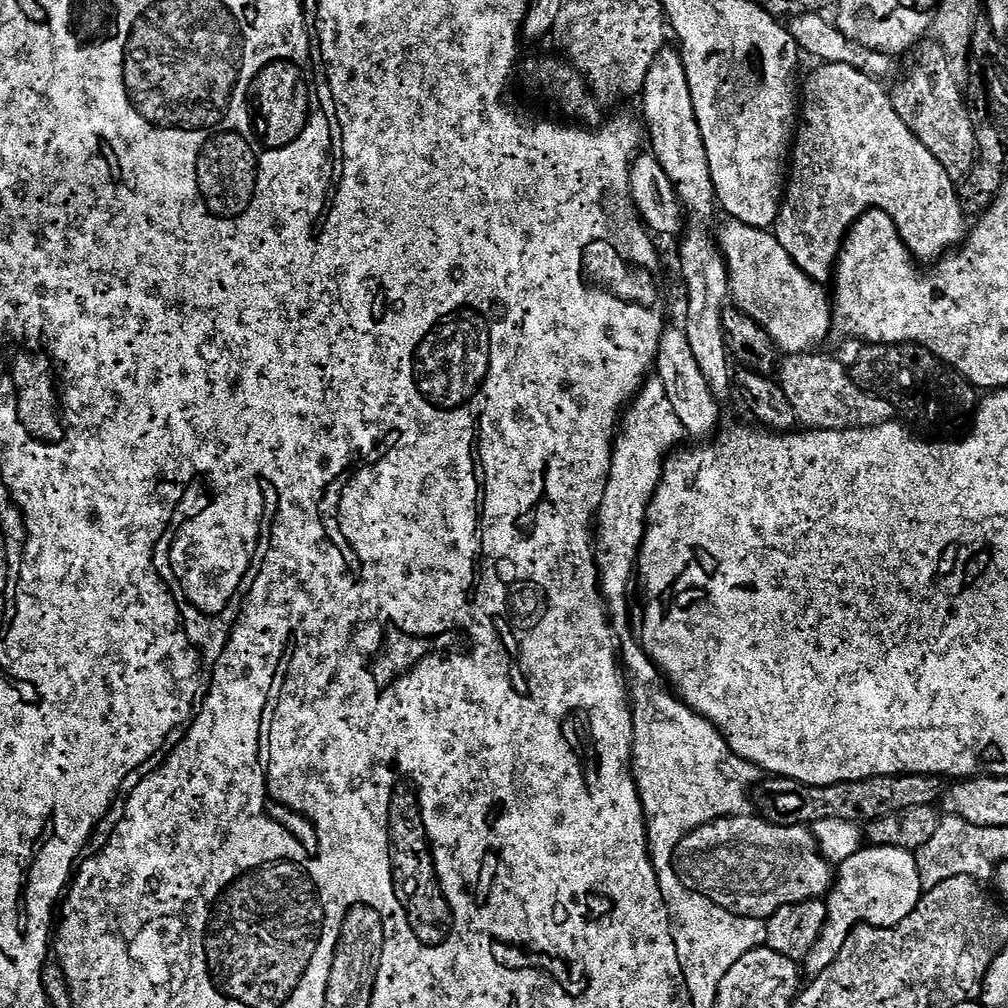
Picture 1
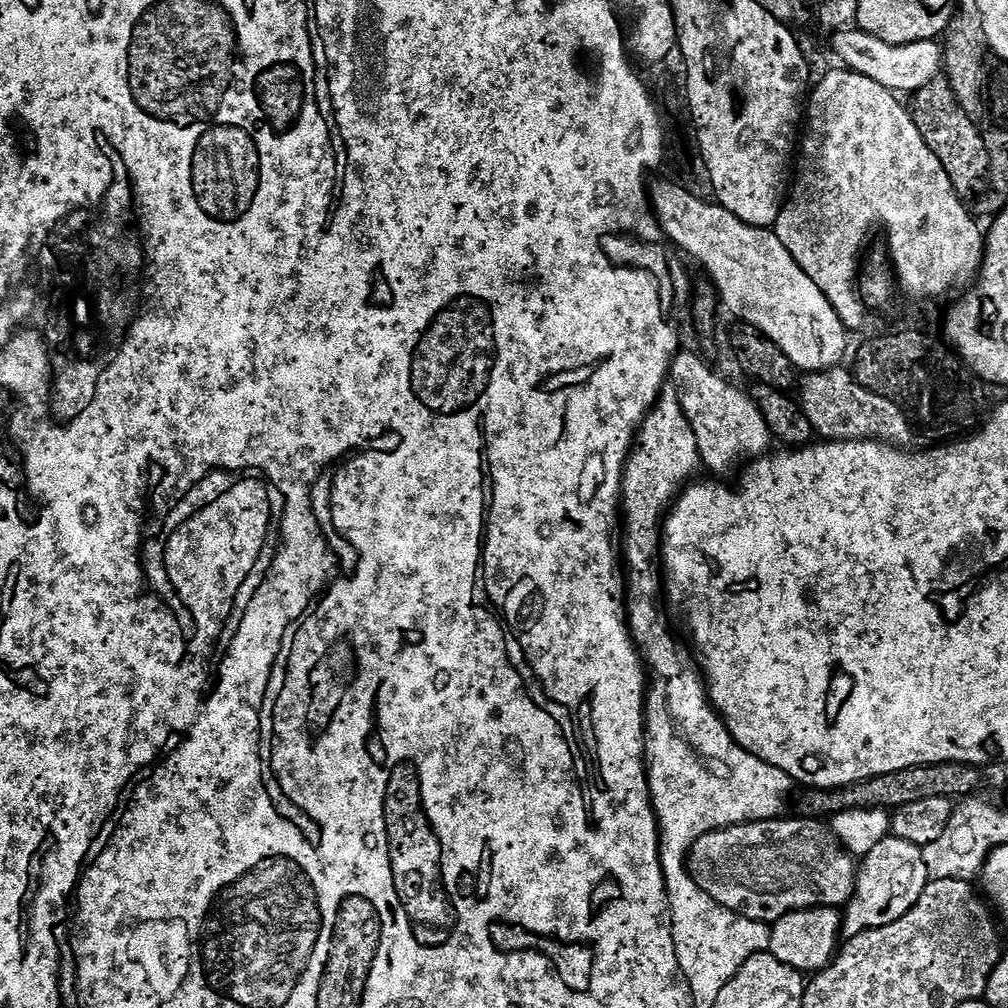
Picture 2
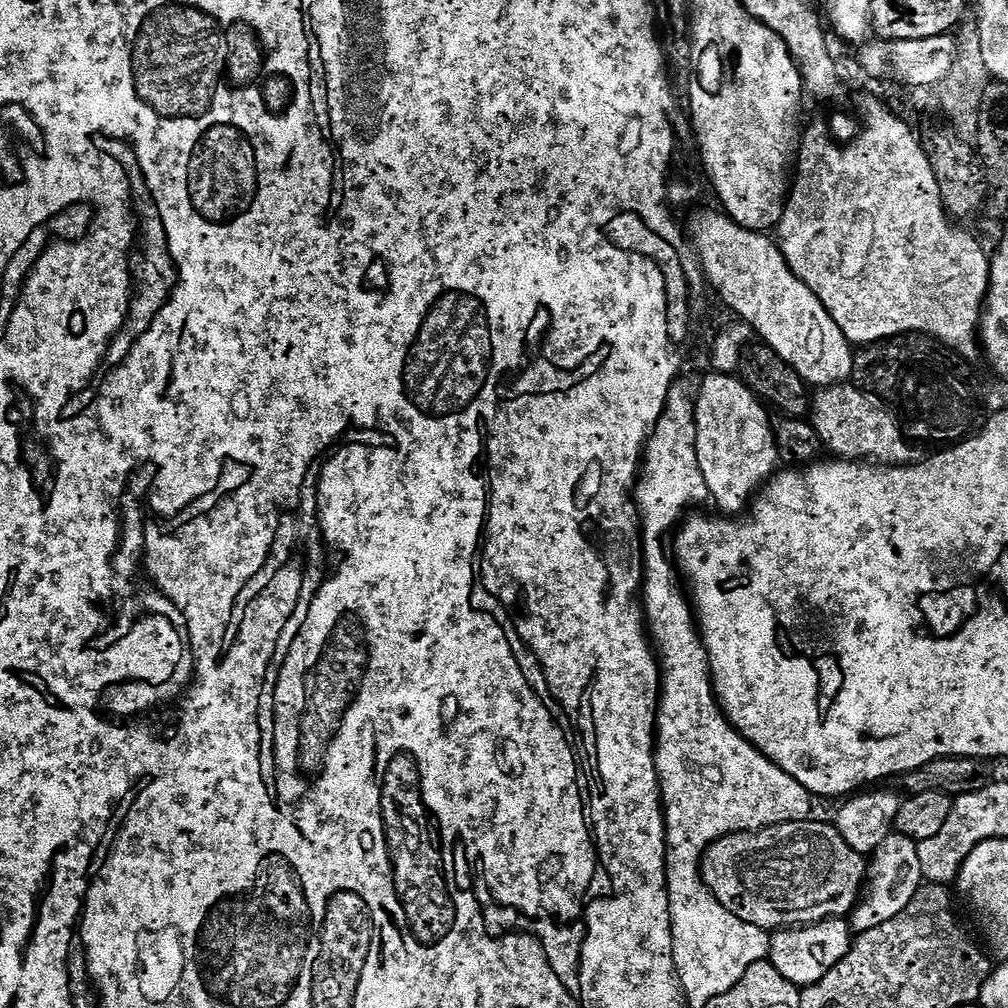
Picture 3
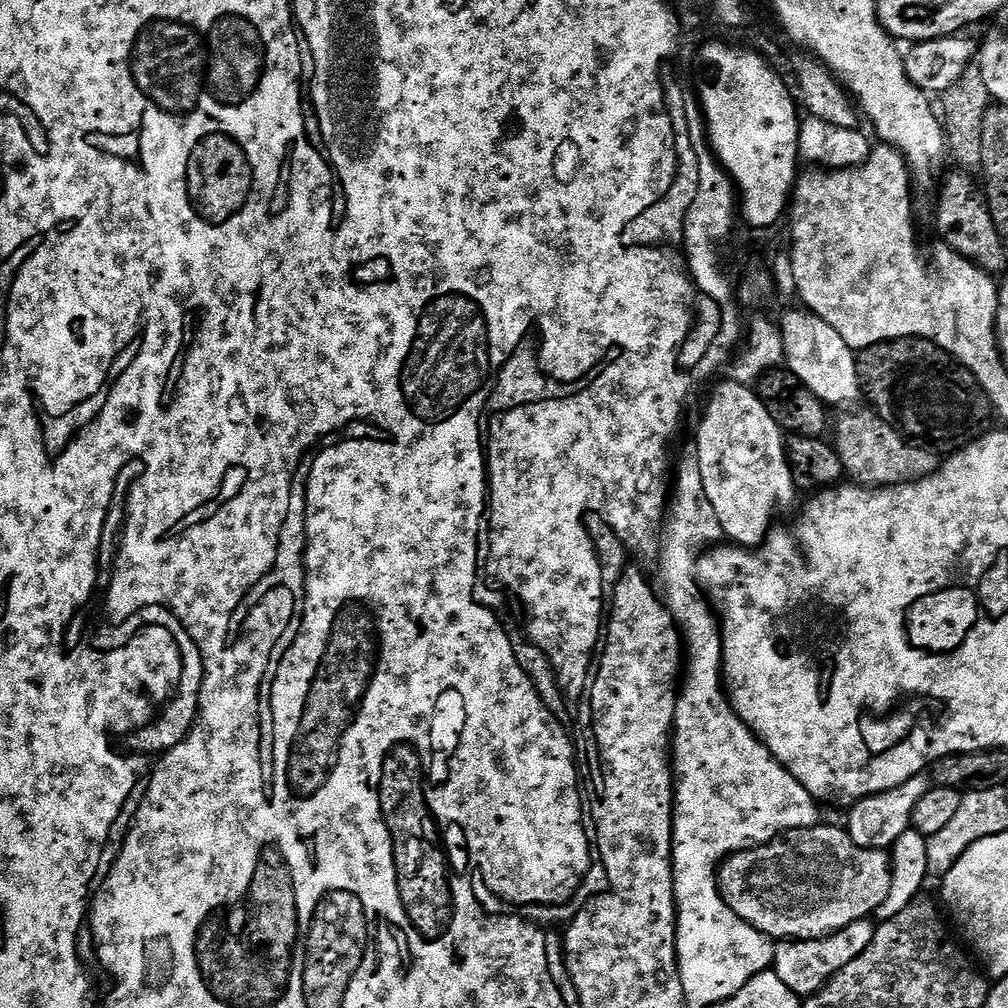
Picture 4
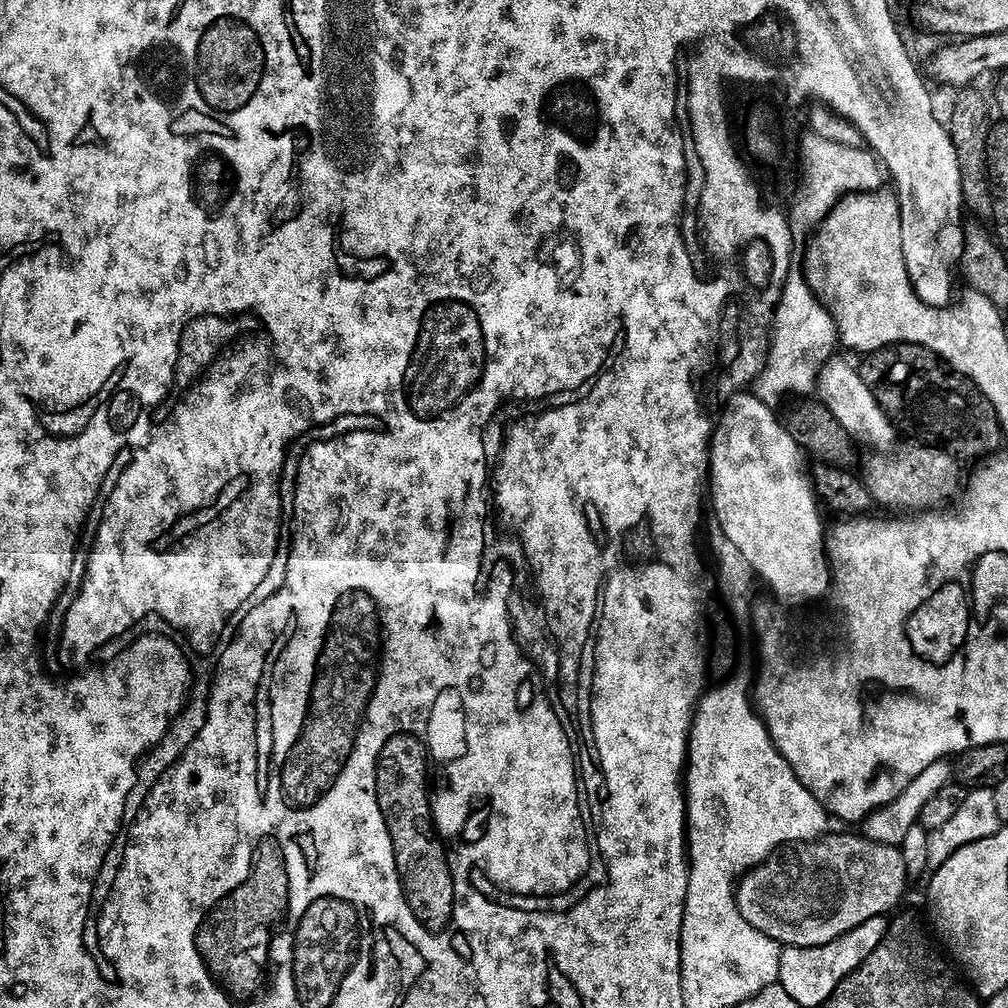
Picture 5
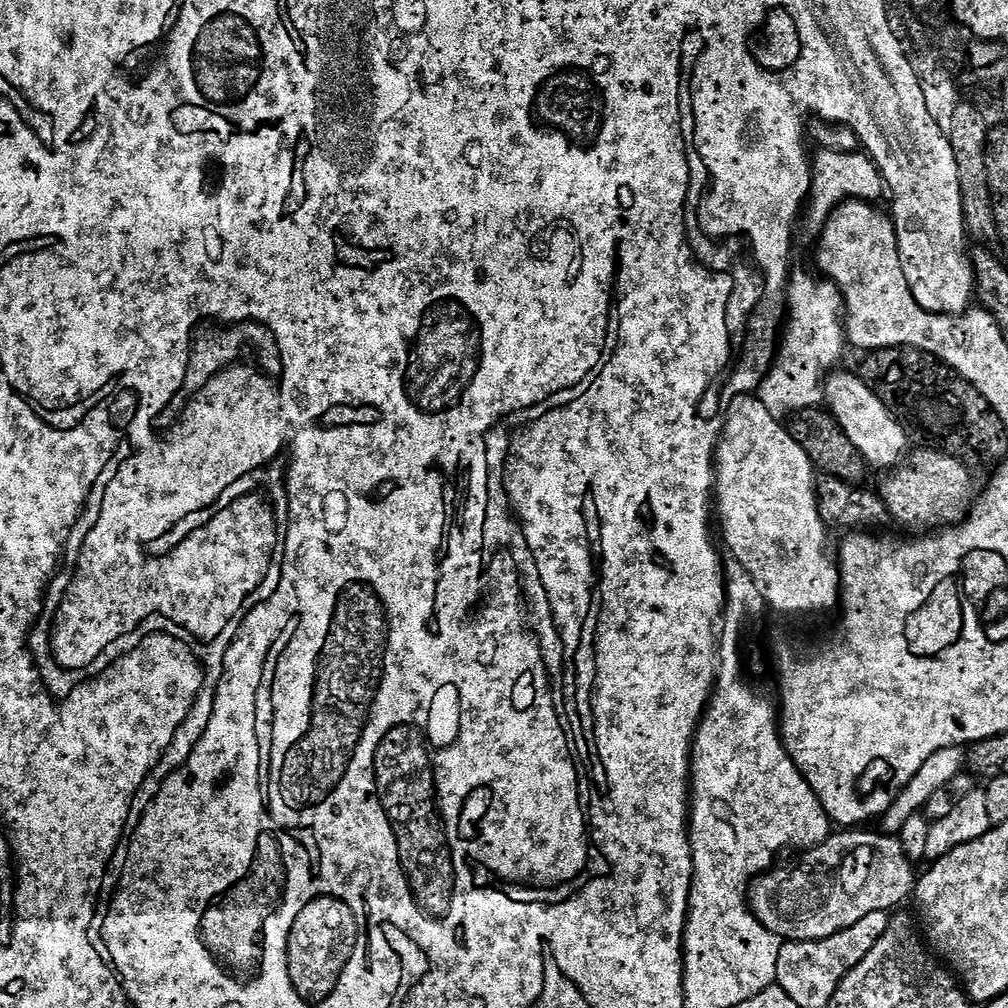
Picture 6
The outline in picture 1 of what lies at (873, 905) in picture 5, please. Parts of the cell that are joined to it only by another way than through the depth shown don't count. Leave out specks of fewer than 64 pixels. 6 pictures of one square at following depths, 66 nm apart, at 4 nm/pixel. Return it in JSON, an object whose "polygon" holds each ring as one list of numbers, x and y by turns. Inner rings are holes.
{"polygon":[[748,815,726,816,723,820,714,820,706,824,701,824,699,828,694,828,685,834,682,840,678,842,674,857,674,863,684,885,688,888,693,888,695,892,703,892,713,897,717,904,721,904,723,908,731,908,738,916,759,916,761,918,773,916,781,906,786,904,796,904,802,900,827,897,834,883,834,868,833,865,829,864,828,859,820,853,820,848,816,845,816,840,812,837,811,827,802,824,771,824,769,820,765,820,759,815]]}

